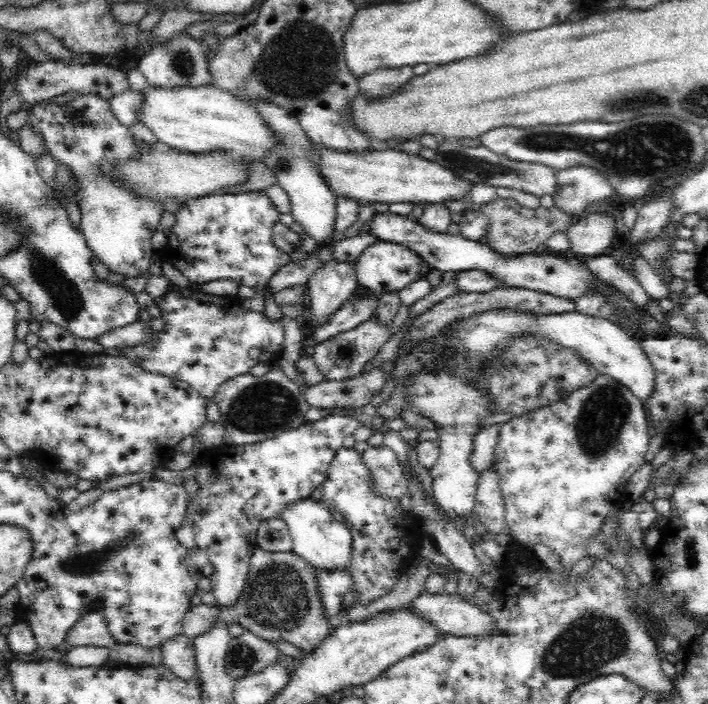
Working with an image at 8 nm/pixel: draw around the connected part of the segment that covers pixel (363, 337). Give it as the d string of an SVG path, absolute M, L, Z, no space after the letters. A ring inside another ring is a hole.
M375 314L370 320L356 326L354 330L337 334L336 336L327 338L320 344L313 344L313 354L311 355L316 368L322 374L323 381L340 381L349 379L353 376L359 376L362 372L362 366L368 362L370 358L374 358L381 350L381 346L388 341L389 330L387 326L380 326L375 321Z

